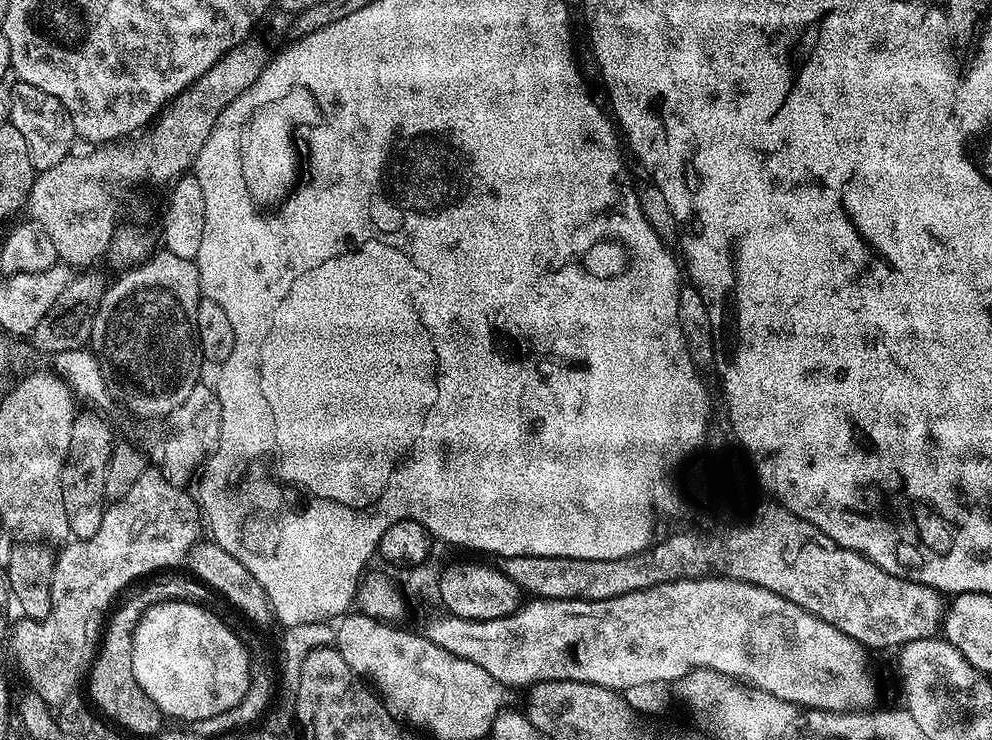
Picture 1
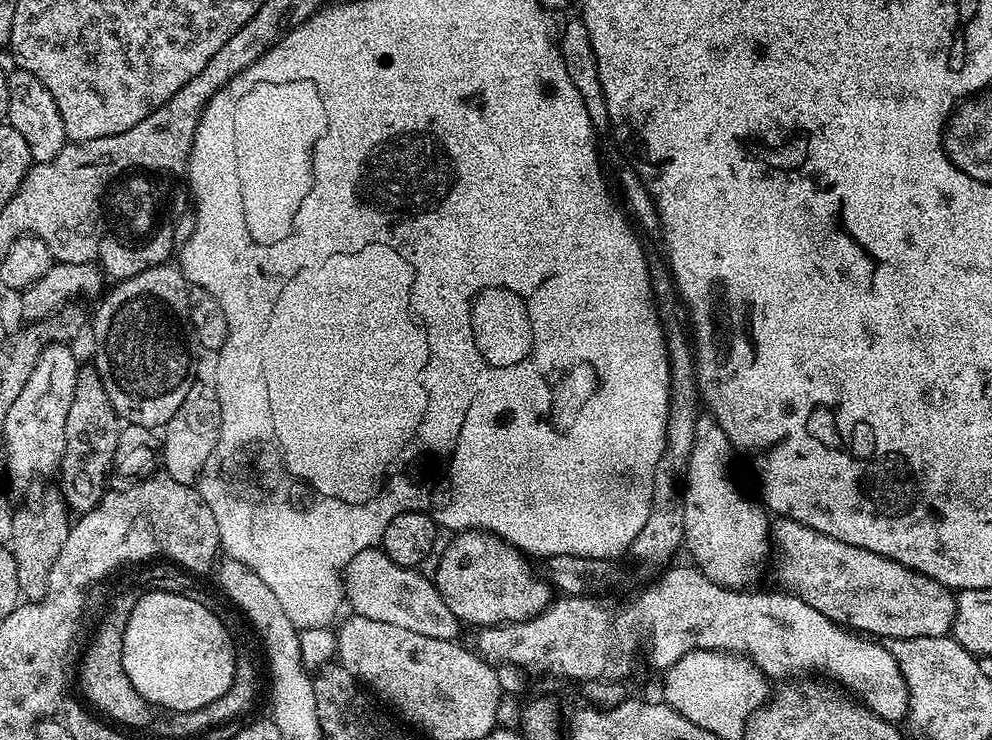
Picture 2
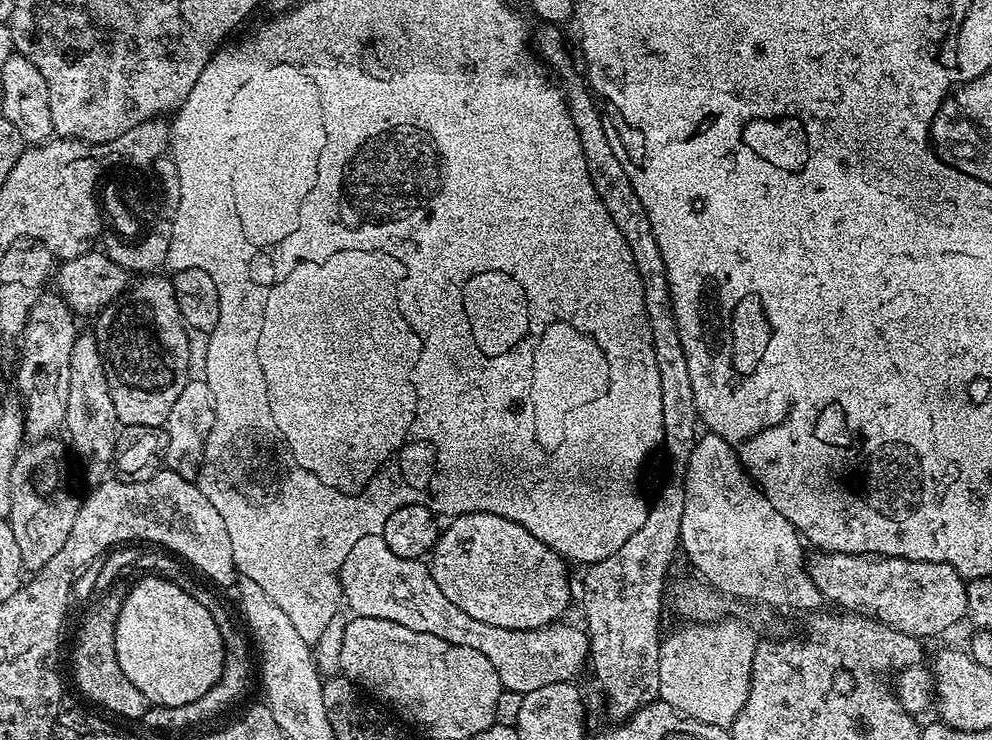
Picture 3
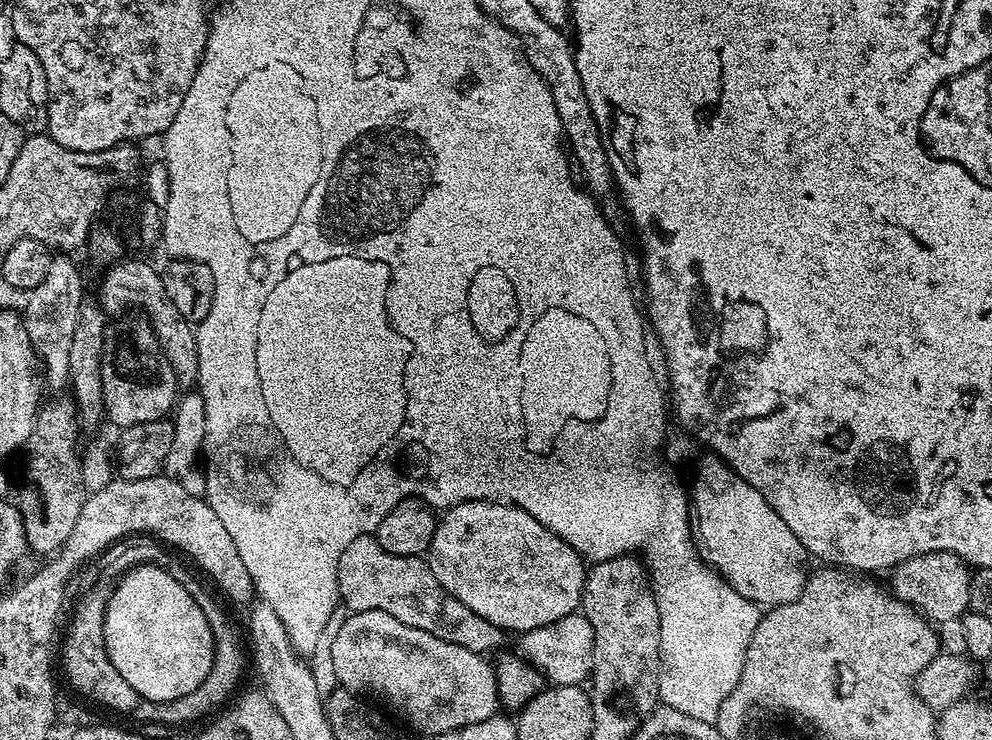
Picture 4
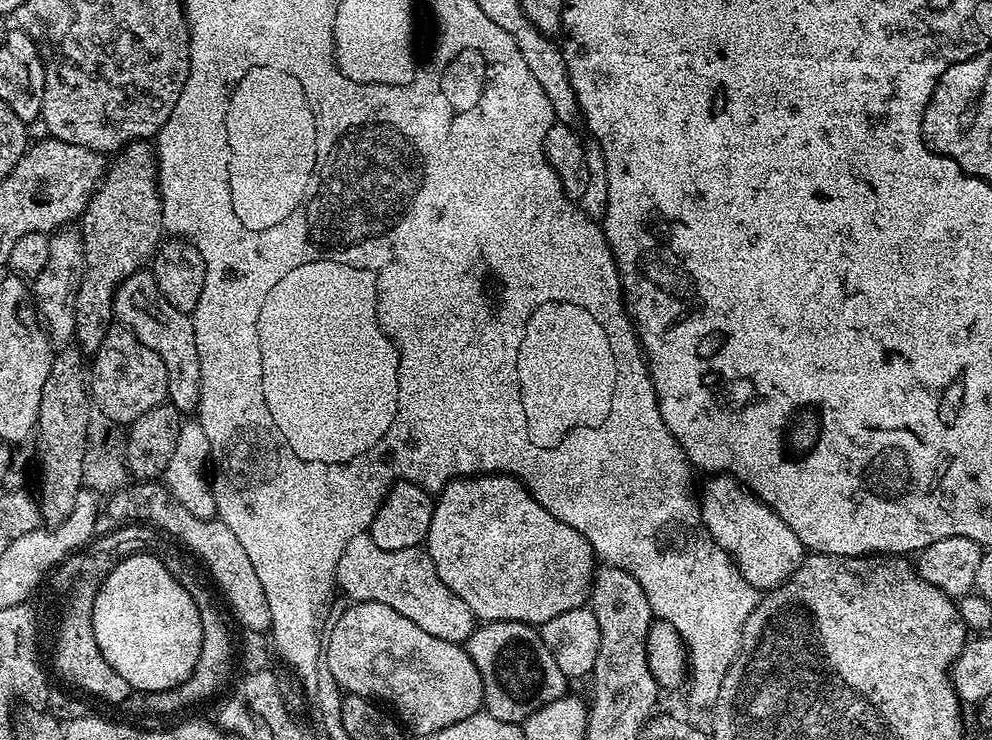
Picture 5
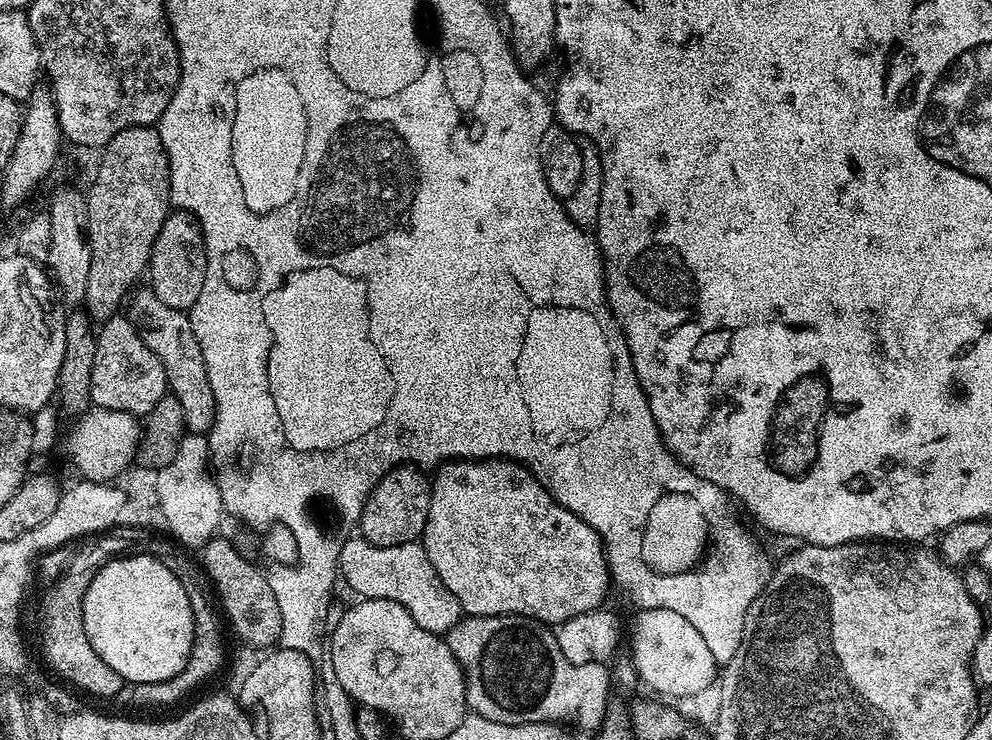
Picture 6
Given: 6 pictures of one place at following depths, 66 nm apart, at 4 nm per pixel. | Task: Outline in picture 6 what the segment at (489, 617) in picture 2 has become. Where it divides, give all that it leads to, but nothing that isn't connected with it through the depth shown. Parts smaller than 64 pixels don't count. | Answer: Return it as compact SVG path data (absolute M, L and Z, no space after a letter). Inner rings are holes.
M453 460L441 464L432 480L430 514L422 543L438 577L472 618L527 616L541 624L559 626L576 615L599 609L608 596L608 559L599 534L560 505L540 485L540 479L515 460Z

